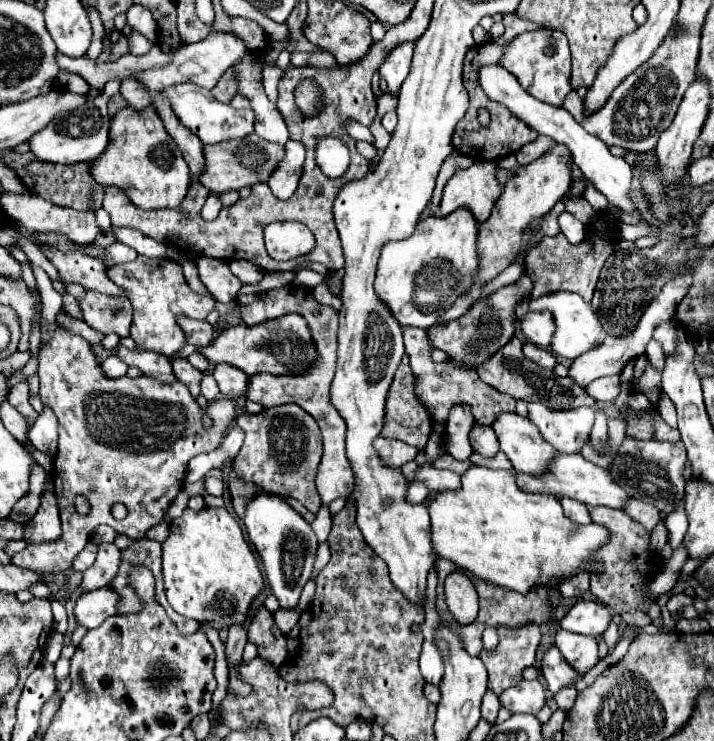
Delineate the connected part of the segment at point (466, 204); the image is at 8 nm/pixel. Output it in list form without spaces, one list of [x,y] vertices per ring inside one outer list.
[[[478,160],[468,170],[456,170],[446,182],[438,214],[448,216],[458,208],[466,208],[476,222],[484,222],[502,190],[496,178],[496,162]]]

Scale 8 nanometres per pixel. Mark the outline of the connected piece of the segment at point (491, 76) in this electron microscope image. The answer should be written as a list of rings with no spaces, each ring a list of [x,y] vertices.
[[[484,66],[480,68],[480,84],[482,84],[482,90],[492,98],[492,100],[498,100],[502,104],[506,104],[518,118],[522,118],[530,128],[534,128],[538,134],[544,134],[544,136],[550,136],[552,140],[560,142],[560,144],[566,144],[572,152],[572,158],[574,158],[574,164],[582,170],[582,174],[592,182],[592,186],[602,192],[608,202],[626,212],[626,214],[640,214],[634,200],[630,198],[630,184],[632,184],[632,168],[630,164],[624,160],[624,158],[616,158],[610,154],[608,146],[594,138],[592,134],[588,134],[576,120],[574,116],[564,110],[564,108],[558,108],[558,106],[550,106],[546,102],[540,102],[536,98],[532,98],[518,82],[516,78],[504,70],[502,66]]]

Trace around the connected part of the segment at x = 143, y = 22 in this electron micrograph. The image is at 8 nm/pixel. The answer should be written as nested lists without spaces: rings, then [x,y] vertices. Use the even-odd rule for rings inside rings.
[[[132,4],[128,8],[126,16],[128,16],[128,24],[130,24],[132,30],[140,30],[140,34],[150,38],[154,44],[158,42],[158,26],[156,26],[156,20],[154,20],[152,12],[146,6]]]

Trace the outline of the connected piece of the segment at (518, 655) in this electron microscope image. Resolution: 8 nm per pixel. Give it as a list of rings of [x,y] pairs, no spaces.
[[[524,626],[518,630],[498,630],[498,636],[500,642],[492,654],[488,650],[478,654],[488,670],[488,688],[496,696],[516,686],[522,680],[522,672],[534,666],[540,630],[538,626]]]

